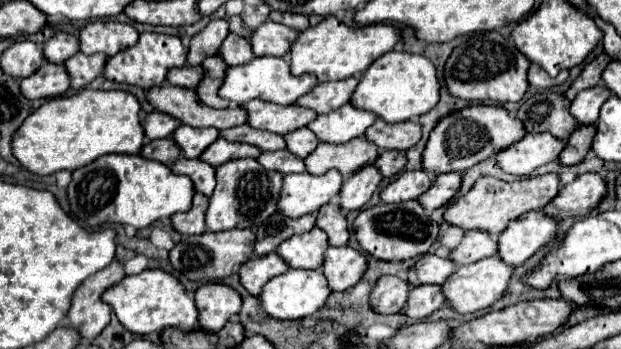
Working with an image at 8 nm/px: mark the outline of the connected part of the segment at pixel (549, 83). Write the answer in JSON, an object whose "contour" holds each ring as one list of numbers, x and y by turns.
{"contour":[[532,64,532,66,528,68,528,84,534,86,534,88,540,88,540,90,548,90,548,88,552,88,552,86,558,86,558,84,566,82,566,78,568,78,568,70,560,72,556,78,550,78,548,72,544,72,544,70,542,70,540,66,536,66,536,64]]}

